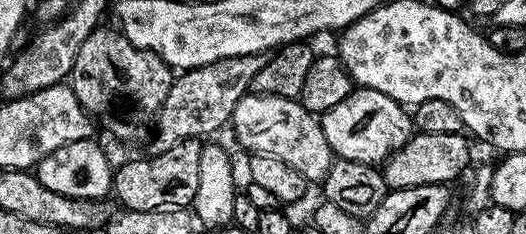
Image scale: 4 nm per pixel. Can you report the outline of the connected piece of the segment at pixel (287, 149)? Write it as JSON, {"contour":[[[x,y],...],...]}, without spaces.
{"contour":[[[252,92],[244,94],[239,104],[235,104],[232,126],[238,144],[250,150],[250,155],[275,156],[291,164],[291,168],[295,168],[295,172],[299,172],[310,183],[320,183],[334,162],[335,155],[327,144],[327,136],[323,136],[318,115],[303,108],[298,99]]]}

